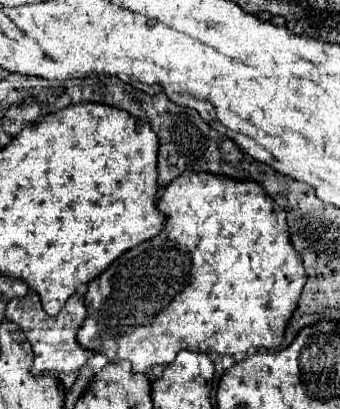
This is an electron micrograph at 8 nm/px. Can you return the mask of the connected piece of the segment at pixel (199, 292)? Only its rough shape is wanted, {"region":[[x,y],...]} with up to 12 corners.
{"region":[[182,173],[88,283],[132,373],[274,349],[304,287],[258,183]]}

